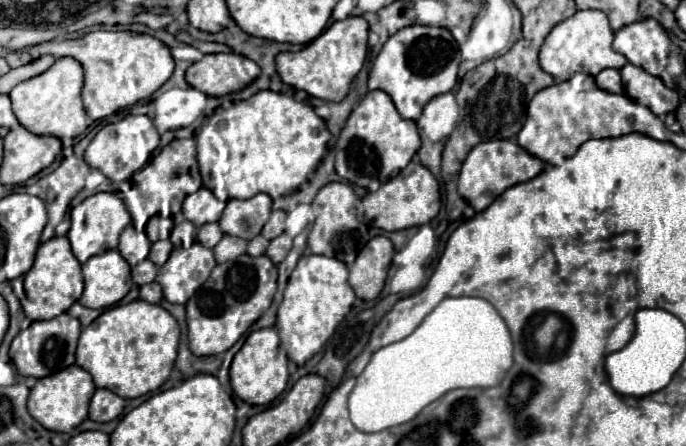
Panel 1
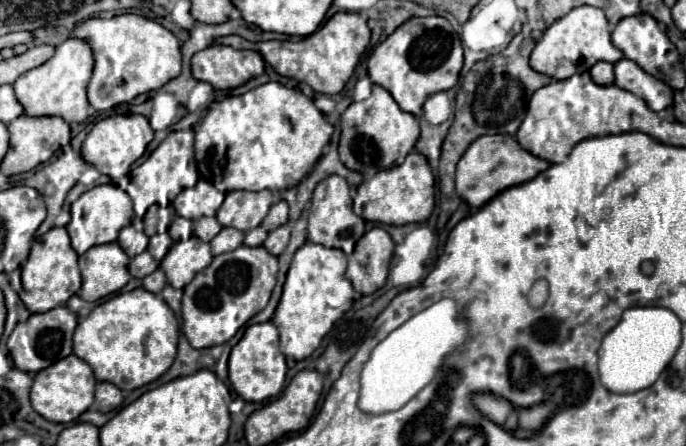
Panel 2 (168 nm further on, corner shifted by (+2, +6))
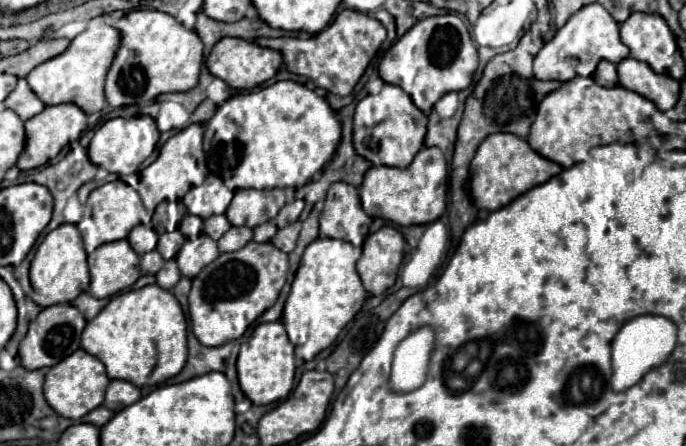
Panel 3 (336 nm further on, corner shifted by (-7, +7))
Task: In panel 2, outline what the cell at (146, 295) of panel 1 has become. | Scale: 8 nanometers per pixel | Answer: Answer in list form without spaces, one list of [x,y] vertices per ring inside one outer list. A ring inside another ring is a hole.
[[[159,268],[159,270],[155,270],[153,274],[149,274],[147,278],[143,278],[143,288],[145,290],[149,290],[149,292],[153,292],[153,294],[159,294],[163,288],[165,288],[165,274],[163,274],[163,270]]]

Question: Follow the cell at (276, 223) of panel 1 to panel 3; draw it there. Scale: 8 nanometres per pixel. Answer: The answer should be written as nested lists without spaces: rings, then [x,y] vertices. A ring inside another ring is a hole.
[[[296,199],[294,203],[286,203],[286,205],[280,209],[280,213],[278,213],[278,217],[274,219],[274,223],[276,223],[278,227],[284,227],[284,225],[288,225],[288,223],[294,223],[294,221],[298,221],[302,209],[304,209],[304,201],[302,201],[302,199]]]

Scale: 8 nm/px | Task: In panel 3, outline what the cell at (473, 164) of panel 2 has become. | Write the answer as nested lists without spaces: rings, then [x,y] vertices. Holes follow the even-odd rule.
[[[494,133],[488,135],[476,151],[472,159],[472,201],[478,209],[496,211],[520,197],[522,193],[530,191],[536,185],[546,183],[554,175],[562,171],[560,165],[540,157],[526,139],[512,135],[512,133]]]

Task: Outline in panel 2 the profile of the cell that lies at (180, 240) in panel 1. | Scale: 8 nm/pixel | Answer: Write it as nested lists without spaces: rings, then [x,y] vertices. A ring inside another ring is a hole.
[[[177,216],[177,218],[171,222],[171,226],[169,226],[169,234],[171,234],[171,238],[173,238],[175,242],[187,240],[187,238],[193,236],[193,228],[191,228],[191,226],[193,226],[191,220]]]

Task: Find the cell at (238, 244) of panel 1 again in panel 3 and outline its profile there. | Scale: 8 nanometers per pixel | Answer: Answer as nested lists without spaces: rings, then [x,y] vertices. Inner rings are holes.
[[[230,227],[228,233],[224,233],[224,237],[220,237],[218,247],[222,253],[228,253],[228,251],[242,249],[250,241],[252,241],[252,229],[250,227]]]

